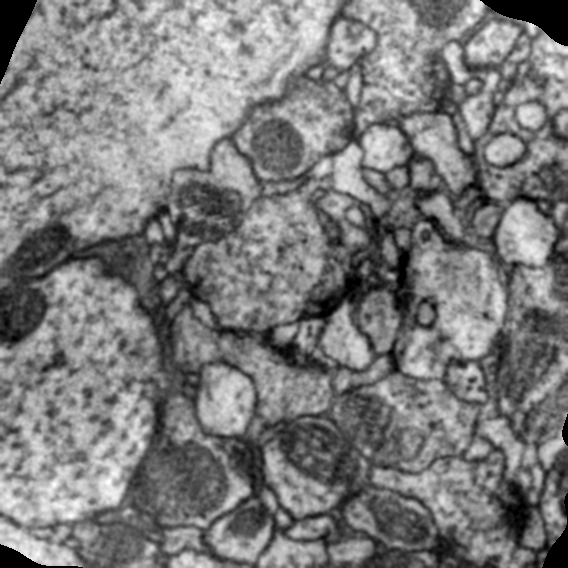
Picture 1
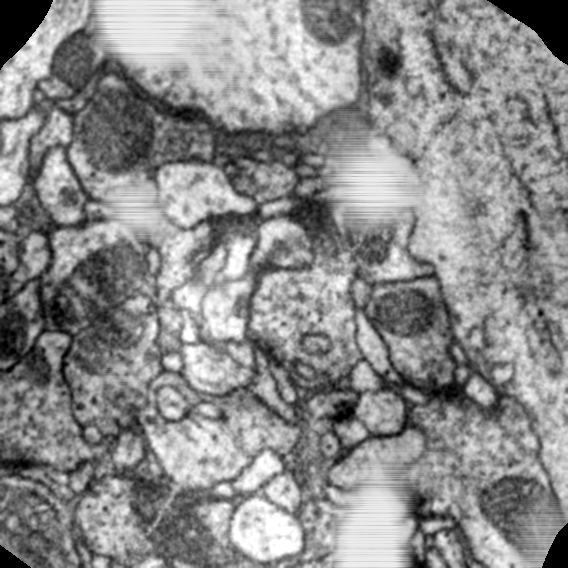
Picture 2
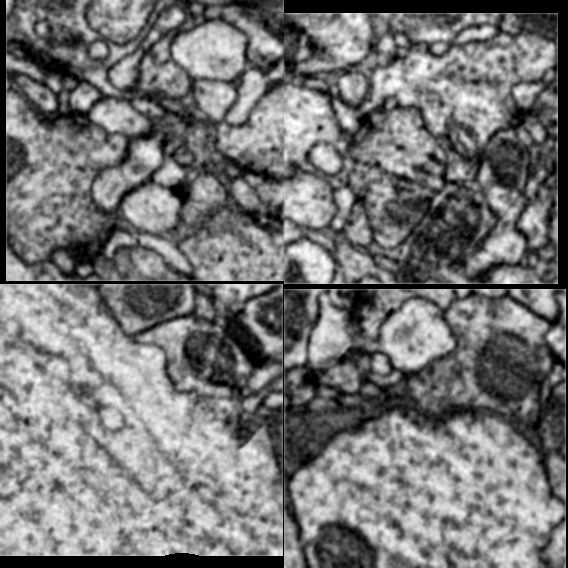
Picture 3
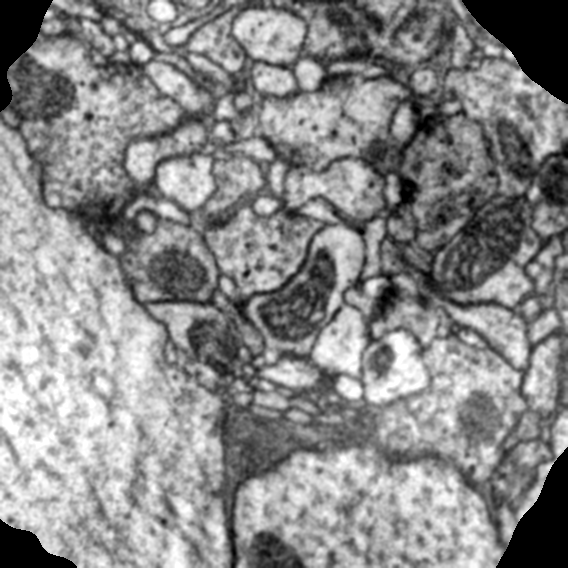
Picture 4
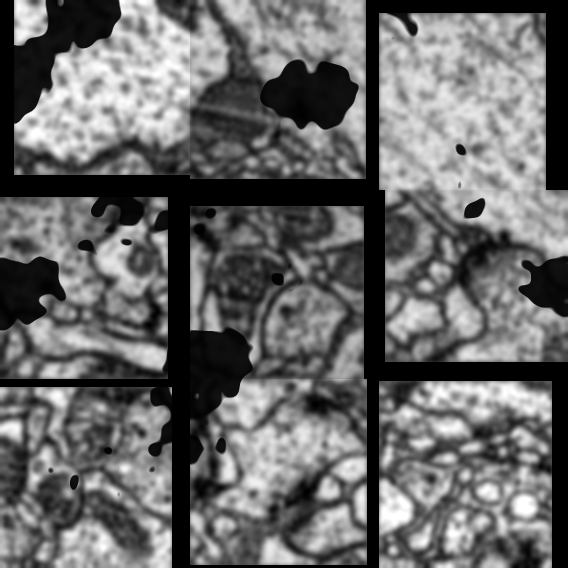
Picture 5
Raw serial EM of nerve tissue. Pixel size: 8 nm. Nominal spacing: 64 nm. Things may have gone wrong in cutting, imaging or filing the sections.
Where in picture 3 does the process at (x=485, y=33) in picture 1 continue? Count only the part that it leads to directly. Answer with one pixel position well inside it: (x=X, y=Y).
(x=41, y=95)

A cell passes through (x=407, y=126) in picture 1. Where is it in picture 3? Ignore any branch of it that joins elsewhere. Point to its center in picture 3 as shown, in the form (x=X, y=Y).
(x=144, y=154)

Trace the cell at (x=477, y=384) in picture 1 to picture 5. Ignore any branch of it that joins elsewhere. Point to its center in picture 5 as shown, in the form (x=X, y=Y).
(x=223, y=526)

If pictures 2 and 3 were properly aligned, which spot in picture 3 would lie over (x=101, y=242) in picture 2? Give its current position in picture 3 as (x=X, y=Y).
(x=473, y=266)

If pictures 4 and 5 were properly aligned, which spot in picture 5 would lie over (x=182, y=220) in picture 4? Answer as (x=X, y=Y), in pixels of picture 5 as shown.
(x=408, y=285)

